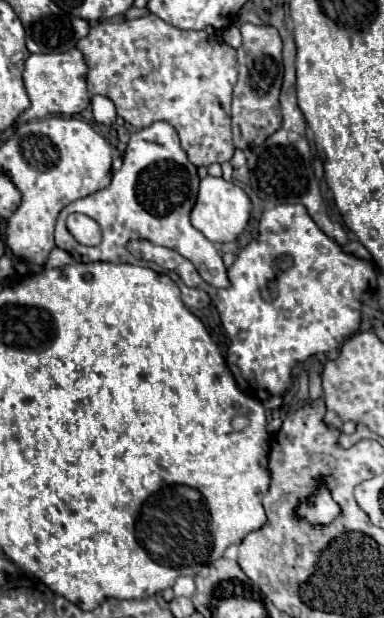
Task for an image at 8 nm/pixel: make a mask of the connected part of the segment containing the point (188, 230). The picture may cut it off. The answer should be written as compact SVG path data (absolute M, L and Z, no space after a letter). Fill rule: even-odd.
M154 122L152 126L142 128L130 136L122 158L122 168L114 172L108 188L76 200L60 212L56 222L56 246L70 252L76 262L130 262L132 256L128 252L128 242L144 238L152 244L172 248L188 258L208 284L216 288L228 288L230 282L226 278L226 266L220 252L200 230L190 224L190 210L196 204L196 194L196 166L180 148L176 130L168 122ZM72 212L86 214L100 224L102 242L98 246L88 248L74 240L66 228L66 218Z

